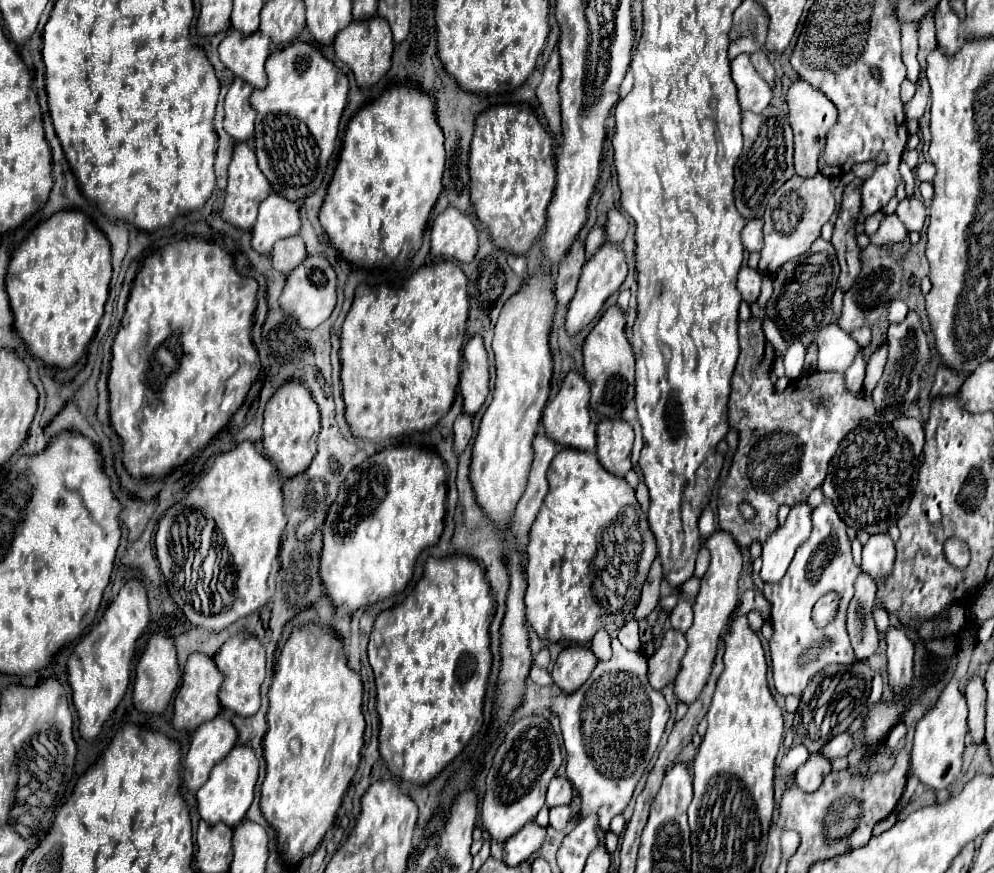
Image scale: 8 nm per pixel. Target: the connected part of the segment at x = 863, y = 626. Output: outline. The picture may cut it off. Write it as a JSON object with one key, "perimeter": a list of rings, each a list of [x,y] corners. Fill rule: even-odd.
{"perimeter":[[[861,572],[855,580],[855,596],[847,608],[845,628],[859,660],[867,660],[871,654],[875,654],[879,644],[879,632],[873,620],[875,590],[875,580],[867,572]]]}

